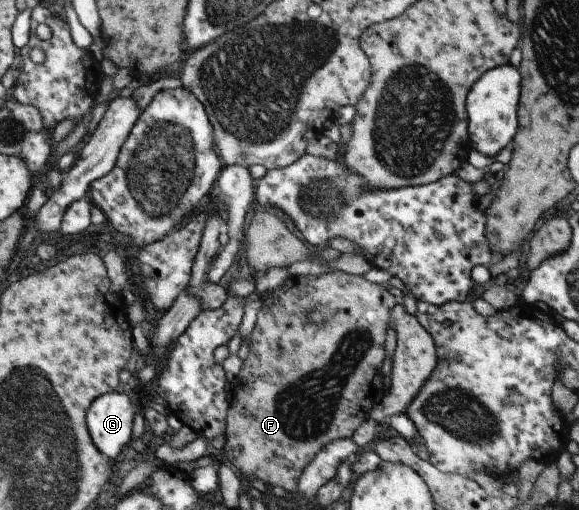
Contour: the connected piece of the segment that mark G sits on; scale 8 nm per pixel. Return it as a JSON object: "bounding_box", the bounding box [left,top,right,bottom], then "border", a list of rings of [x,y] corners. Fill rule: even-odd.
{"bounding_box":[87,392,134,459],"border":[[[120,392],[100,396],[88,410],[87,424],[96,447],[106,457],[116,459],[133,440],[134,403]]]}

